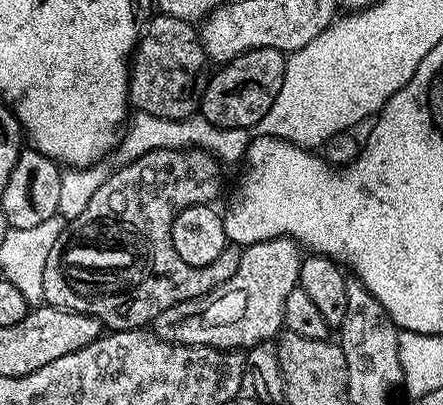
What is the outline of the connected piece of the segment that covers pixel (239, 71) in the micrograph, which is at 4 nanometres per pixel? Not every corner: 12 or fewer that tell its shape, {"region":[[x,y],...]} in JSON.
{"region":[[257,48],[207,79],[201,116],[250,131],[273,108],[287,54]]}

